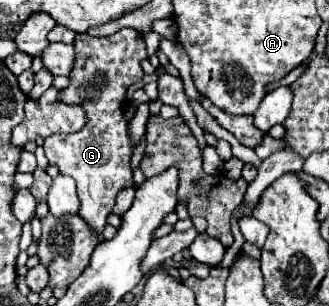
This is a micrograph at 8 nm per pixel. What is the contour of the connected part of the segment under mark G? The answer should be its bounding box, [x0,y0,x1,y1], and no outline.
[44,27,148,243]

